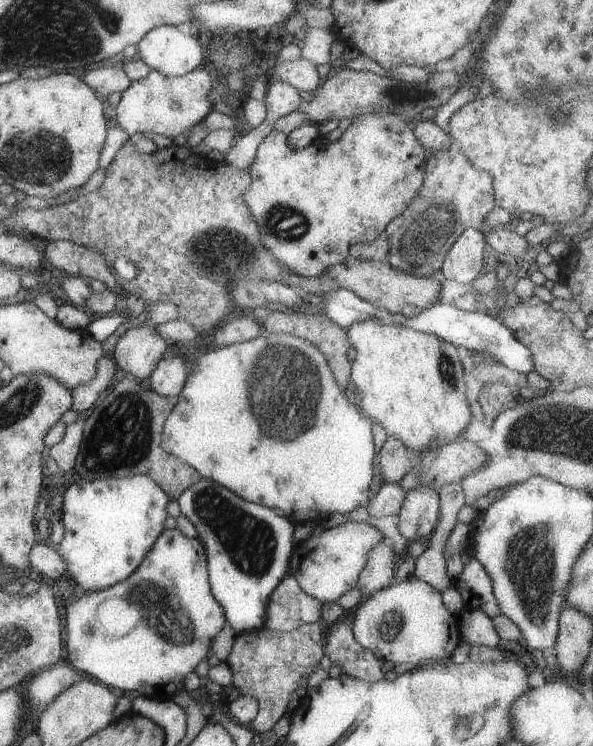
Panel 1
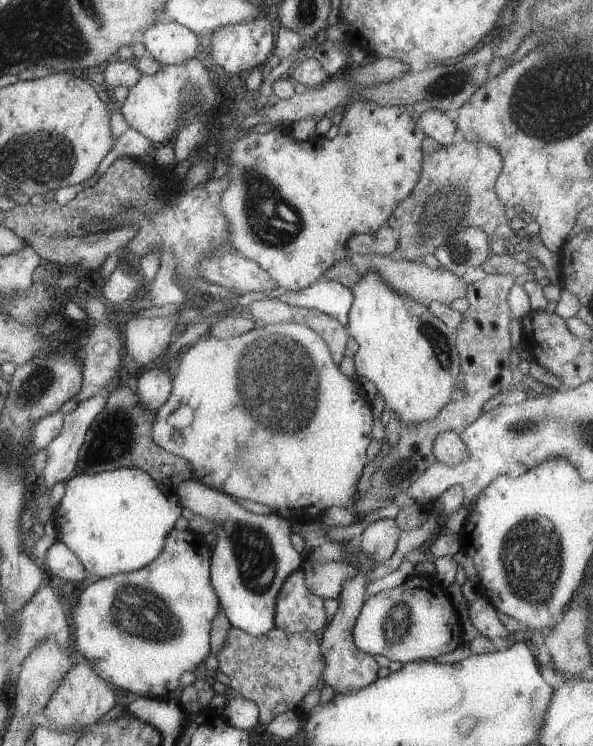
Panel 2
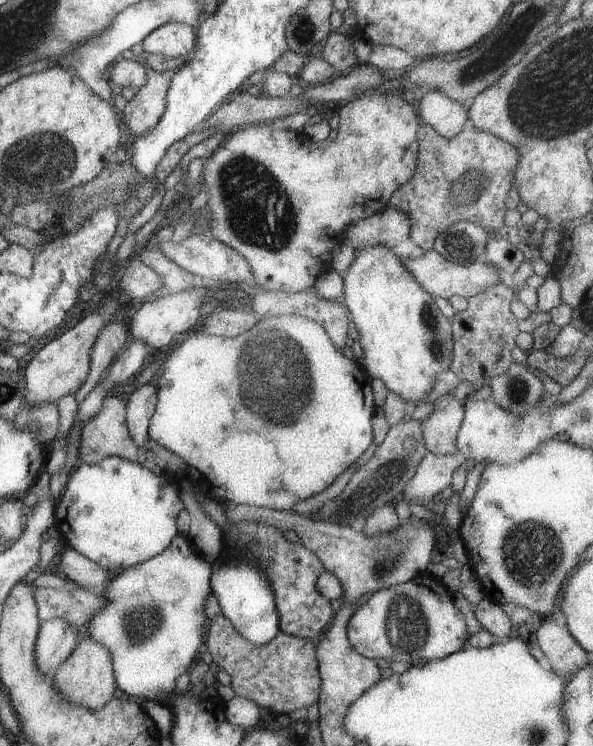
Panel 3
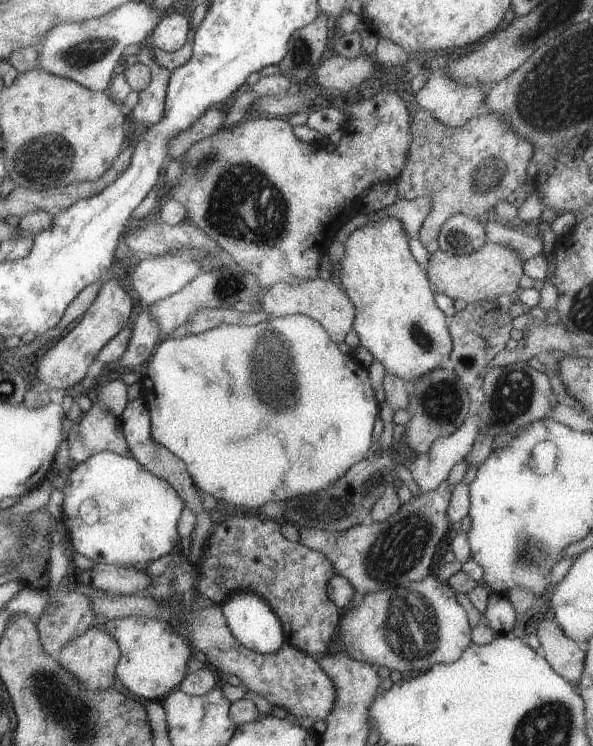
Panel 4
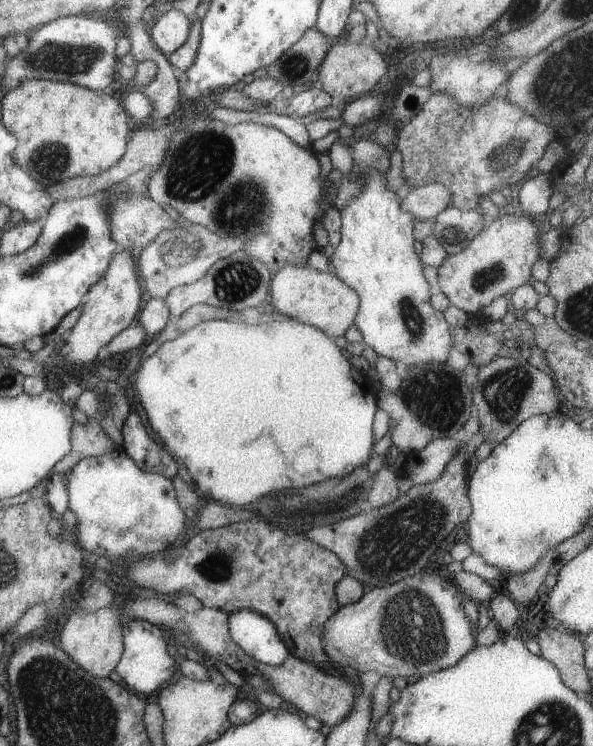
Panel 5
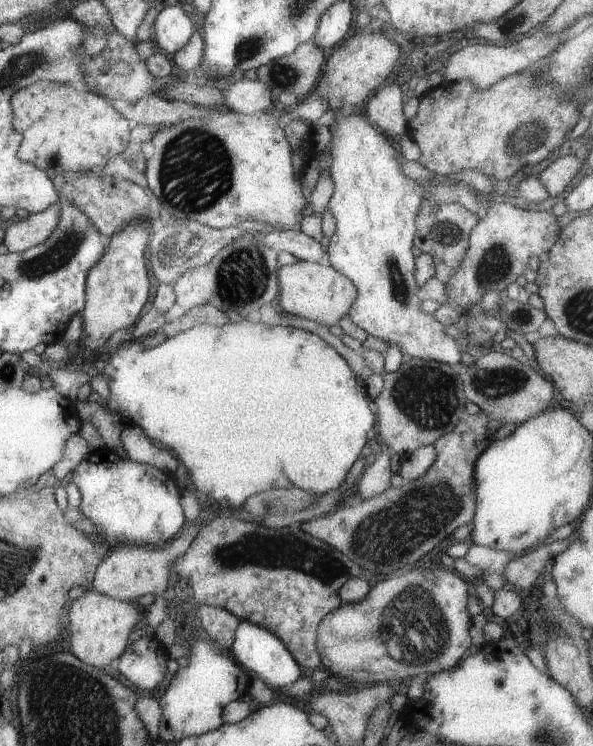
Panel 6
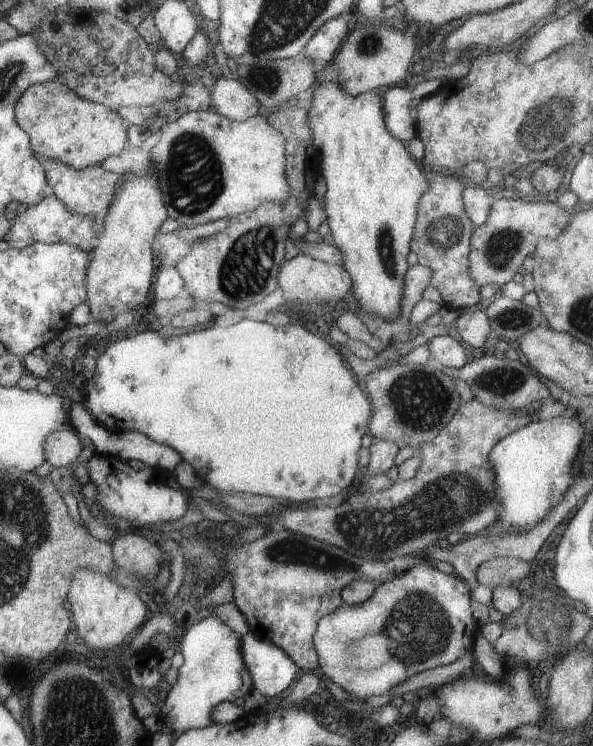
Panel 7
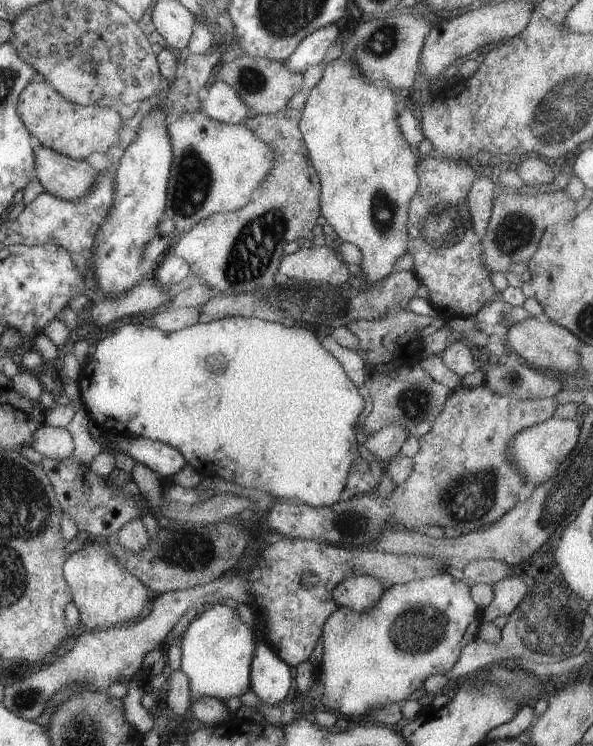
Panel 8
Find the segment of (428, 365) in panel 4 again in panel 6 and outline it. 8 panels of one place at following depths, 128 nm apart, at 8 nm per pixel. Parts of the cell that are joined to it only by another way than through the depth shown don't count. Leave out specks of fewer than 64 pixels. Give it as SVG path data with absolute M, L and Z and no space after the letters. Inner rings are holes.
M361 108L342 109L334 114L334 123L327 128L327 144L330 177L334 186L327 209L335 218L335 231L325 250L325 262L355 285L356 299L348 310L351 322L367 336L398 346L404 359L429 359L448 365L459 363L457 344L443 333L443 325L432 313L420 309L424 295L414 277L414 257L411 253L414 218L420 208L422 192L437 182L430 179L425 185L418 186L413 180L405 178L397 165L402 161L395 142L375 128Z

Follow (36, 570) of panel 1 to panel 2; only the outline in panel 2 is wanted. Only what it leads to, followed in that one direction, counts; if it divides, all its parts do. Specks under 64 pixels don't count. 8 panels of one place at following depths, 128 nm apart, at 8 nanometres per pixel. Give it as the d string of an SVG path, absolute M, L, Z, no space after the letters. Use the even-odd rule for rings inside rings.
M57 541L53 543L44 554L41 566L47 574L49 581L77 582L87 577L79 559L63 543Z

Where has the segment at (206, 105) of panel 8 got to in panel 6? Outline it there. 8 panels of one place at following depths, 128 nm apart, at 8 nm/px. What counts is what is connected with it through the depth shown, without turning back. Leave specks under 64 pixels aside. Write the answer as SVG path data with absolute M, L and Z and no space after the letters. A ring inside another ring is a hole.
M245 78L240 82L229 79L220 85L224 92L224 104L234 113L255 115L274 103L267 85L257 79Z

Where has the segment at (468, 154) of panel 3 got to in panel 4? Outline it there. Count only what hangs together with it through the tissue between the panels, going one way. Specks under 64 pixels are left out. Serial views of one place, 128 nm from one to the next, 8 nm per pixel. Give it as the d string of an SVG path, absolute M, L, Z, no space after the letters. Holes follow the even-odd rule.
M420 109L410 120L410 133L412 141L406 152L404 168L395 179L396 198L432 198L430 209L417 231L417 238L428 253L438 250L438 230L450 216L462 214L484 221L492 215L492 206L496 202L503 201L525 182L525 168L532 155L532 146L524 138L517 136L498 113L486 112L479 118L470 118L464 125L454 129L435 120L425 109Z

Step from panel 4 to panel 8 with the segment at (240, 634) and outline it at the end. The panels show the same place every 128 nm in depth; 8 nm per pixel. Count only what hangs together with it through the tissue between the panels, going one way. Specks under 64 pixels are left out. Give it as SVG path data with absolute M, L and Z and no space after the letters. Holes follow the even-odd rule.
M261 640L252 652L250 690L265 706L289 698L293 692L291 667Z

